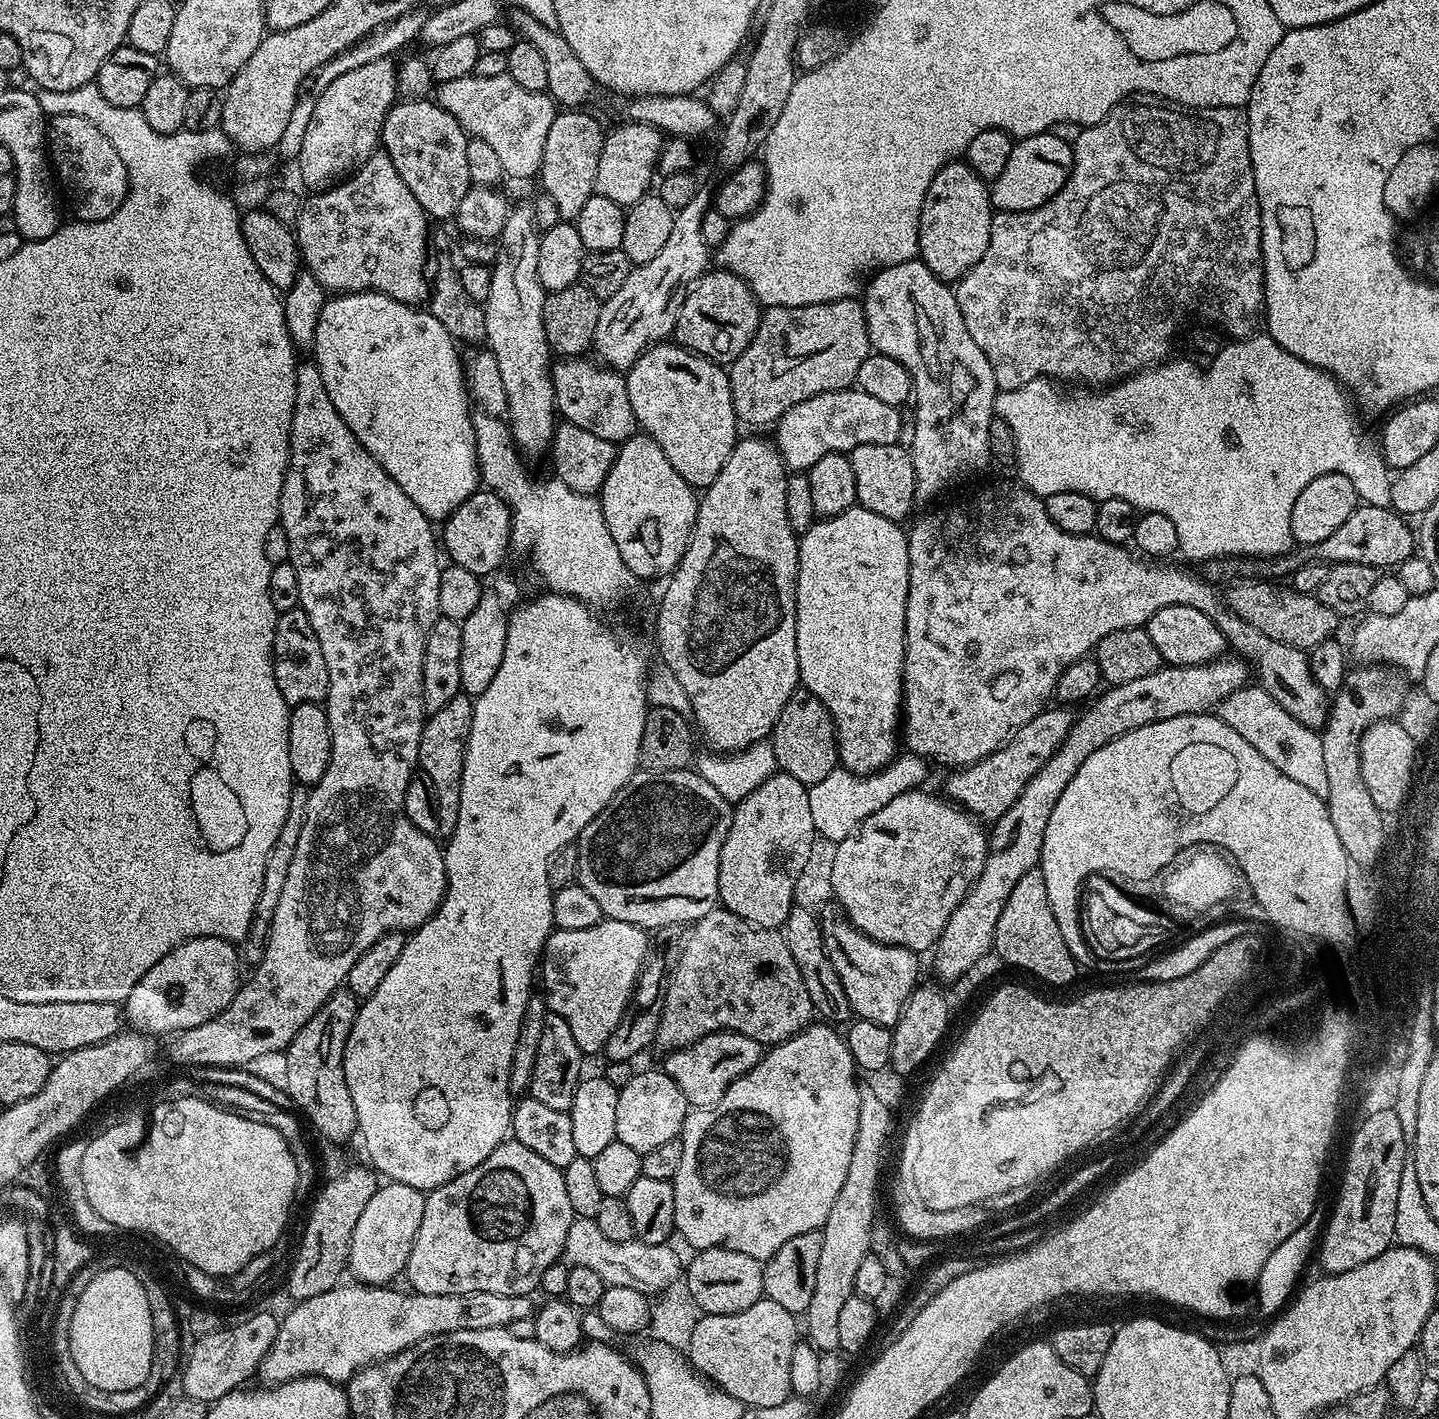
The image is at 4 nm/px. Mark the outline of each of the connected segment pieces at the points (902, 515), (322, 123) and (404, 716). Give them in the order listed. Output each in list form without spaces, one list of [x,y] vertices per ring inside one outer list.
[[[899,442],[867,444],[851,452],[850,459],[854,466],[856,502],[859,507],[870,510],[870,514],[882,514],[882,518],[897,522],[904,522],[908,515],[913,515],[912,504],[917,503],[916,479],[912,454],[907,447]]]
[[[391,57],[347,71],[319,91],[314,114],[302,138],[302,149],[296,157],[307,191],[324,191],[332,187],[372,156],[379,145],[385,118],[398,95],[397,65]]]
[[[301,359],[296,365],[296,389],[294,390],[294,410],[292,411],[292,425],[290,426],[290,450],[288,451],[288,469],[284,475],[284,485],[282,486],[282,494],[280,495],[280,518],[281,524],[286,530],[286,538],[290,538],[290,554],[288,555],[288,563],[294,566],[294,574],[298,574],[298,598],[300,599],[300,608],[306,614],[306,618],[310,618],[310,626],[314,626],[314,634],[318,634],[318,646],[322,646],[322,658],[326,658],[326,670],[330,674],[330,686],[328,687],[328,698],[326,701],[326,711],[328,721],[330,722],[330,734],[332,735],[332,760],[326,766],[326,774],[322,774],[322,778],[317,784],[311,785],[308,793],[308,805],[306,806],[306,826],[302,826],[302,834],[298,838],[298,847],[294,850],[294,859],[290,861],[290,871],[286,873],[286,883],[282,885],[282,894],[278,897],[278,906],[274,909],[274,918],[272,925],[268,931],[268,944],[264,947],[264,956],[260,963],[255,965],[252,981],[241,983],[237,987],[234,998],[230,1002],[230,1006],[226,1006],[226,1010],[219,1012],[210,1022],[206,1022],[202,1026],[194,1026],[185,1032],[175,1033],[167,1041],[168,1056],[176,1064],[185,1064],[190,1070],[200,1068],[229,1068],[235,1069],[237,1066],[248,1066],[251,1060],[260,1060],[263,1056],[268,1056],[271,1052],[277,1054],[283,1053],[287,1049],[294,1037],[298,1034],[298,1030],[302,1030],[302,1026],[306,1026],[306,1022],[310,1022],[310,1018],[314,1018],[314,1014],[318,1011],[328,999],[340,988],[345,987],[348,975],[350,974],[350,966],[354,966],[354,962],[358,962],[358,958],[362,958],[362,954],[366,954],[366,950],[370,950],[370,946],[374,946],[374,942],[378,942],[378,938],[382,938],[387,932],[407,933],[409,930],[415,930],[429,920],[440,908],[440,903],[444,901],[444,892],[448,889],[448,874],[444,870],[444,853],[441,845],[436,845],[431,835],[422,830],[418,830],[410,822],[410,818],[404,809],[404,799],[406,798],[406,786],[410,782],[410,778],[417,771],[420,763],[420,739],[422,738],[422,730],[426,713],[424,710],[424,695],[422,694],[422,658],[426,654],[426,638],[430,634],[430,630],[434,626],[434,622],[441,617],[440,607],[438,606],[438,582],[440,581],[440,570],[442,561],[440,561],[441,553],[438,551],[438,536],[432,533],[434,528],[433,521],[428,519],[426,514],[422,514],[422,510],[418,510],[418,506],[414,506],[414,502],[410,502],[410,498],[406,498],[402,486],[398,486],[398,482],[394,482],[394,478],[390,478],[390,474],[386,474],[386,470],[382,470],[382,466],[378,466],[378,462],[366,450],[366,446],[362,446],[362,442],[358,442],[358,438],[350,430],[350,426],[346,426],[346,422],[342,418],[342,414],[338,414],[338,410],[334,410],[334,402],[330,402],[330,393],[326,391],[326,382],[322,382],[322,374],[318,370],[315,359]]]

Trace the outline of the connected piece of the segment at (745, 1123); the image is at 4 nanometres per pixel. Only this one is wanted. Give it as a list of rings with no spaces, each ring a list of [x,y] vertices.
[[[816,1022],[786,1042],[769,1047],[758,1062],[758,1066],[739,1076],[728,1087],[726,1094],[718,1098],[714,1106],[689,1111],[688,1117],[684,1119],[682,1133],[684,1141],[682,1166],[678,1166],[678,1174],[672,1181],[672,1189],[674,1190],[675,1231],[692,1247],[692,1250],[701,1248],[738,1250],[738,1254],[750,1254],[750,1258],[763,1262],[774,1254],[778,1254],[780,1247],[790,1242],[790,1238],[798,1238],[798,1234],[823,1229],[826,1218],[830,1218],[834,1198],[838,1198],[838,1190],[842,1190],[842,1182],[846,1182],[846,1170],[849,1169],[850,1158],[854,1154],[854,1140],[858,1138],[858,1110],[862,1087],[861,1081],[856,1081],[858,1069],[848,1049],[848,1041],[841,1033],[839,1036],[835,1031],[839,1032],[827,1023]]]

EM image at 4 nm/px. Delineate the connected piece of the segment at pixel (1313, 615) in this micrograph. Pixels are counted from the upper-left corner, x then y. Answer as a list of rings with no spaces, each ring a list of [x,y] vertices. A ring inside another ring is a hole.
[[[1240,582],[1237,588],[1226,592],[1228,609],[1238,618],[1246,618],[1254,630],[1262,630],[1266,638],[1274,642],[1282,642],[1286,646],[1294,646],[1310,650],[1321,644],[1323,640],[1333,639],[1338,623],[1336,613],[1331,612],[1315,595],[1307,592],[1295,592],[1290,586],[1280,589],[1276,582]]]

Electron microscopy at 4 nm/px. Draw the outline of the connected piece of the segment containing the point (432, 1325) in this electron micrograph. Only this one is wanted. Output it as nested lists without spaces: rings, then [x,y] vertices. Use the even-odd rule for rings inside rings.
[[[351,1282],[352,1284],[341,1283],[335,1288],[326,1290],[322,1294],[314,1294],[314,1298],[306,1298],[299,1302],[293,1303],[292,1309],[280,1320],[280,1329],[274,1338],[274,1346],[270,1346],[270,1350],[266,1354],[266,1358],[262,1358],[260,1363],[259,1379],[265,1385],[275,1386],[284,1384],[287,1380],[296,1380],[300,1376],[321,1376],[330,1382],[343,1385],[360,1369],[365,1368],[368,1364],[375,1364],[377,1360],[385,1360],[394,1354],[398,1354],[402,1350],[406,1350],[410,1346],[414,1346],[418,1342],[422,1342],[431,1336],[438,1334],[446,1334],[447,1332],[457,1332],[458,1330],[494,1330],[495,1328],[506,1328],[510,1326],[510,1322],[517,1322],[523,1319],[533,1318],[538,1307],[537,1301],[532,1301],[531,1295],[523,1296],[522,1294],[482,1294],[475,1292],[474,1294],[422,1294],[417,1292],[413,1294],[411,1291],[403,1290],[399,1292],[396,1286],[377,1286],[374,1284],[362,1284],[359,1282]]]

